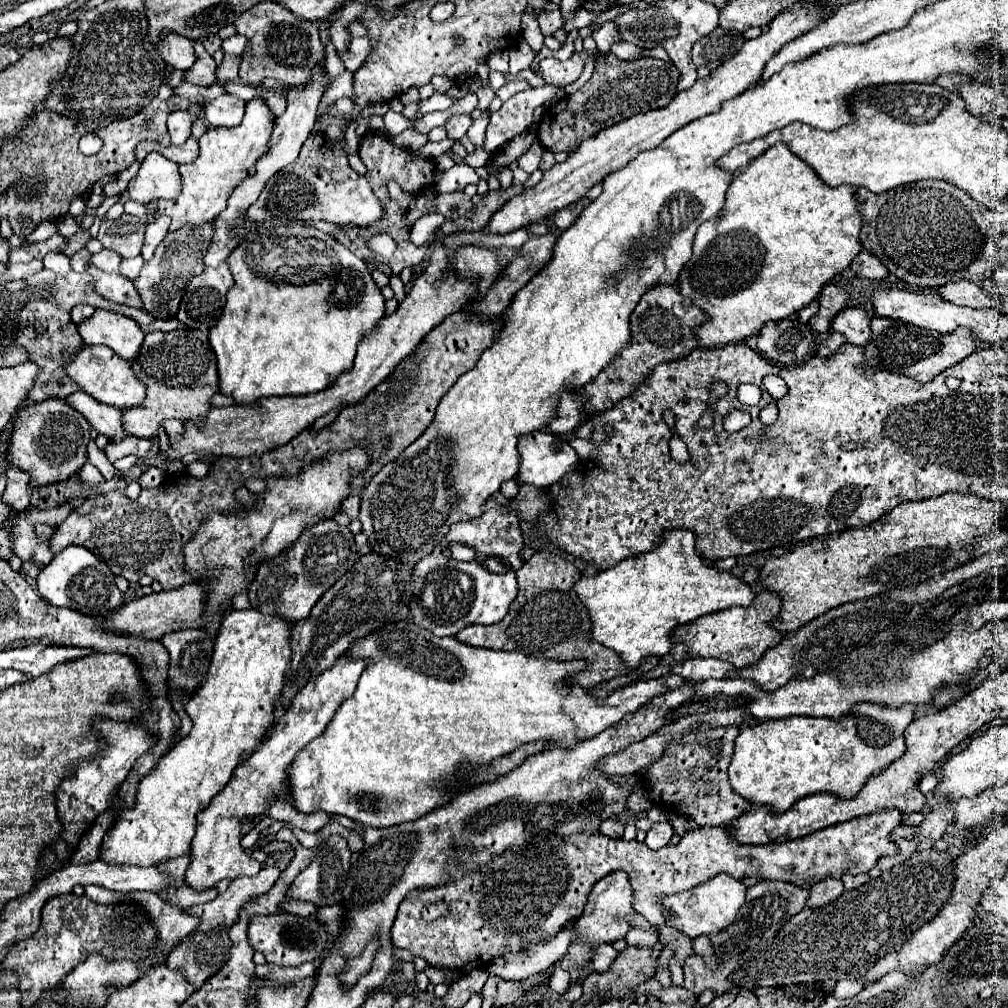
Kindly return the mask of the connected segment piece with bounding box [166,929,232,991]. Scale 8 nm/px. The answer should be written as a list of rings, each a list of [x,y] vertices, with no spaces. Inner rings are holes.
[[[228,929],[188,937],[168,955],[166,965],[182,971],[194,991],[198,991],[204,981],[216,975],[230,959],[230,943]]]

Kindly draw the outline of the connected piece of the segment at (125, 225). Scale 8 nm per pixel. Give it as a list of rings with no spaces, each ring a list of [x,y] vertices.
[[[122,215],[118,219],[104,219],[96,239],[104,249],[116,251],[122,259],[140,255],[144,243],[144,223],[134,215]]]

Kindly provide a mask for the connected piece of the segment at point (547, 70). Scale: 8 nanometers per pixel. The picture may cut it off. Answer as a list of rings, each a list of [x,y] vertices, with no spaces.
[[[574,53],[568,61],[558,61],[554,57],[546,57],[540,61],[540,71],[542,71],[542,79],[546,85],[554,85],[554,87],[564,87],[574,83],[582,69],[584,69],[584,61],[586,61],[586,53]]]

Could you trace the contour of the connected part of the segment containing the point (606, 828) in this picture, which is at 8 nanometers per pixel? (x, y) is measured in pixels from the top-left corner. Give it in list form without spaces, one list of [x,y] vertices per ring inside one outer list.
[[[604,819],[604,823],[600,823],[600,833],[618,839],[618,837],[622,837],[622,833],[624,833],[624,825],[618,823],[616,819]]]

